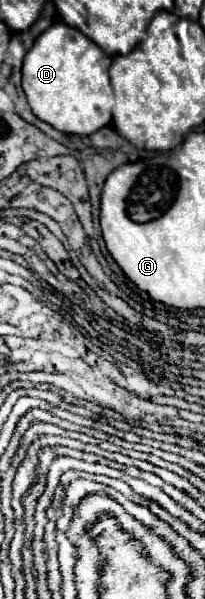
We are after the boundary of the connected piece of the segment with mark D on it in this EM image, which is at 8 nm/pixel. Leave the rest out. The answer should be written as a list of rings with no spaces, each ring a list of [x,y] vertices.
[[[56,23],[46,29],[26,53],[22,65],[22,89],[32,113],[70,135],[90,135],[110,125],[116,103],[110,81],[114,57],[120,55],[113,58],[106,55],[92,39],[66,23]]]

